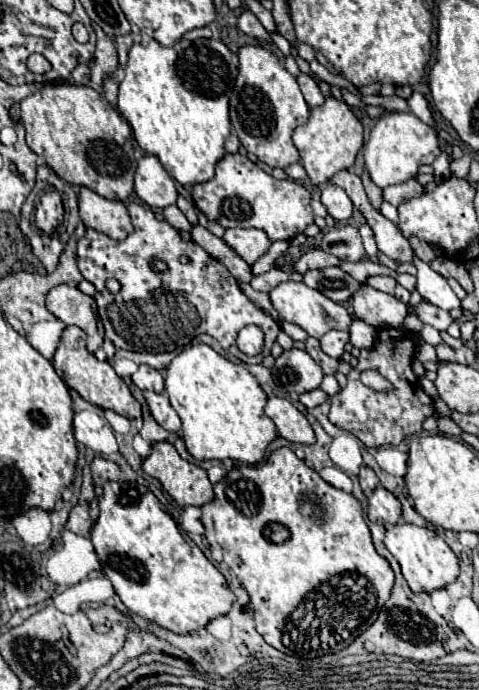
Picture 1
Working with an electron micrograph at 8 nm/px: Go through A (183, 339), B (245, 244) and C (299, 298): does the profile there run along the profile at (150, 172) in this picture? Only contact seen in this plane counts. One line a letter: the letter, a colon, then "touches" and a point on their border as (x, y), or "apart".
A: touches (148, 205)
B: apart
C: apart

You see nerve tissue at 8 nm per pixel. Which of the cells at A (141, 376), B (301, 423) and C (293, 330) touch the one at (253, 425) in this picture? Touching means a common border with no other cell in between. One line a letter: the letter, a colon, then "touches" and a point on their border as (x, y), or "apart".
A: touches (163, 381)
B: touches (270, 417)
C: apart

